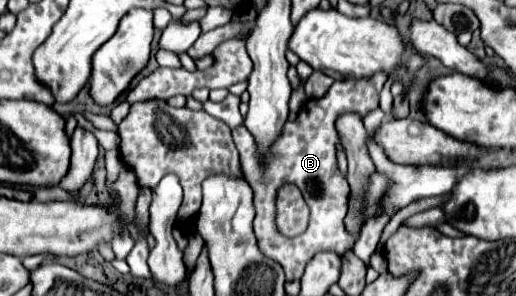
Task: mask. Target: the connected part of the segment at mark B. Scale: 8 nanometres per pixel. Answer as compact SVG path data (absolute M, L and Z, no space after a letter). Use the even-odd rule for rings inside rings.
M375 74L373 78L359 78L359 80L335 80L329 92L319 100L309 100L297 120L285 122L281 138L269 148L269 152L259 154L255 150L255 138L245 128L239 126L233 130L235 146L241 154L241 168L245 172L245 180L253 188L253 202L255 202L255 234L259 240L259 248L265 256L279 262L285 270L289 280L289 270L305 270L305 264L323 250L333 250L335 254L345 254L353 248L355 238L345 230L343 218L347 210L347 196L349 184L337 168L335 152L339 144L339 134L335 130L335 118L343 112L357 112L365 116L367 112L379 106L379 92L387 80L387 74ZM285 182L295 184L309 210L309 226L297 238L285 238L275 230L275 194L277 188Z

